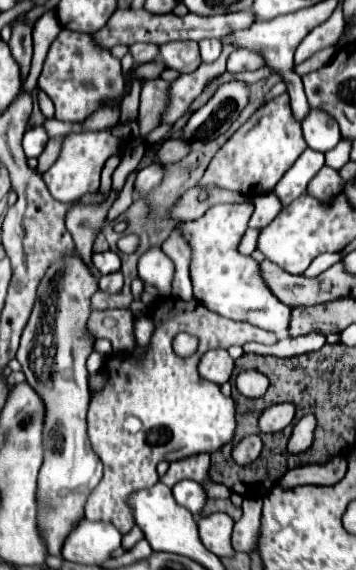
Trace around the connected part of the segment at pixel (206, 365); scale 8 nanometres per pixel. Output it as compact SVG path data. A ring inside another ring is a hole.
M211 349L199 361L199 375L217 385L227 383L231 371L233 371L233 359L225 349Z

